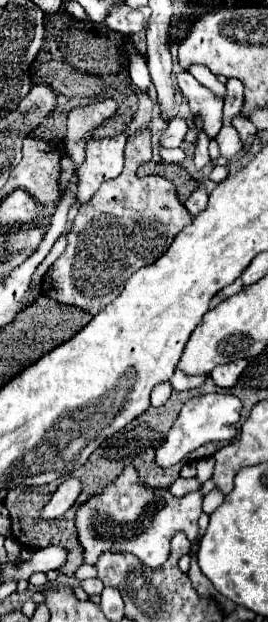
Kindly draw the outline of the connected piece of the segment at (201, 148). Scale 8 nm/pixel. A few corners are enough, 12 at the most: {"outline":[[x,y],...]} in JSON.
{"outline":[[199,128],[195,146],[195,168],[209,164],[209,138]]}

